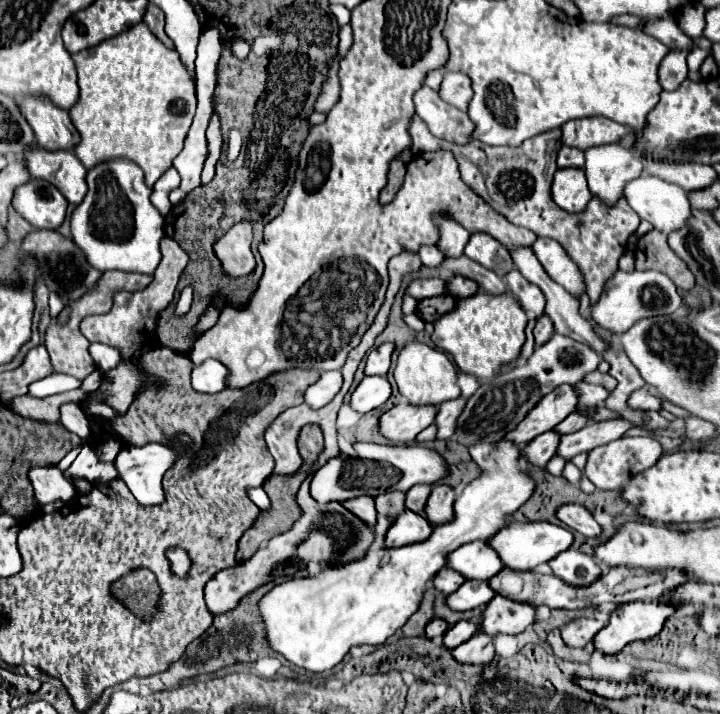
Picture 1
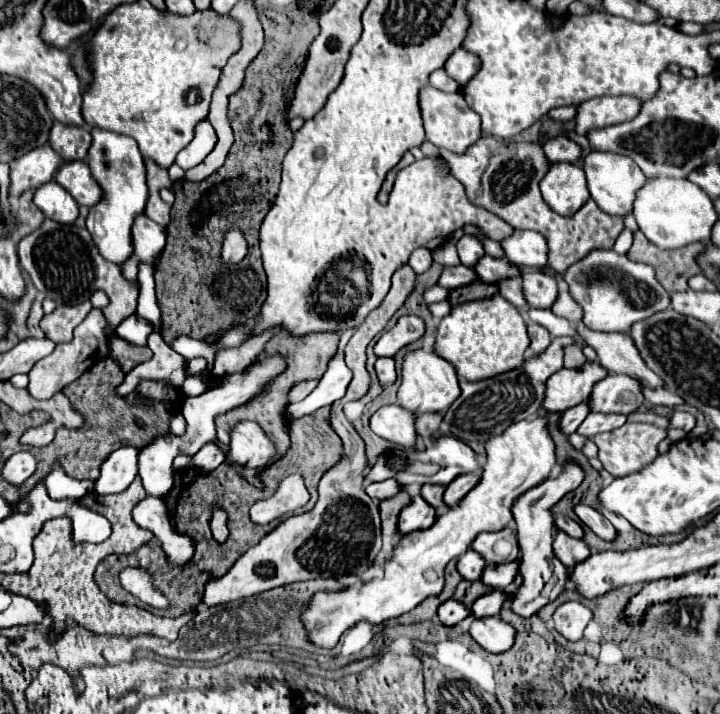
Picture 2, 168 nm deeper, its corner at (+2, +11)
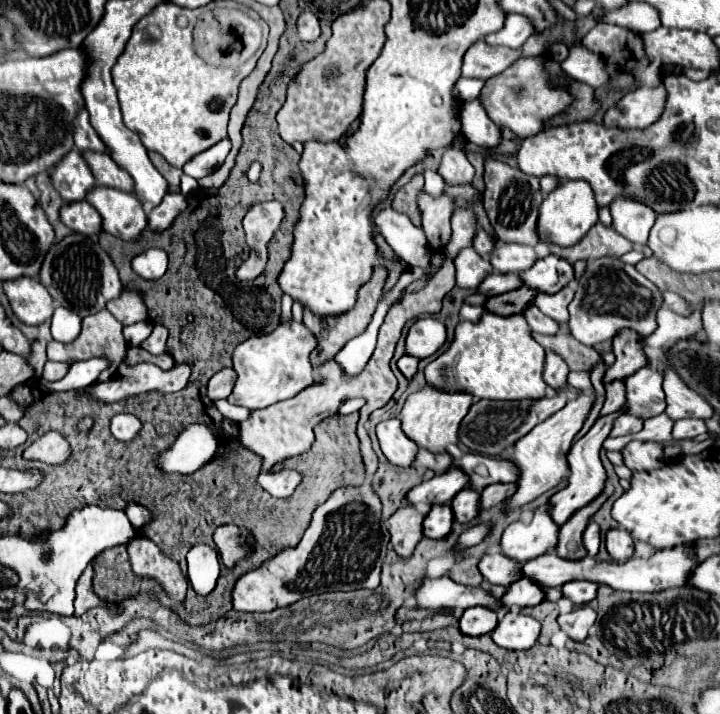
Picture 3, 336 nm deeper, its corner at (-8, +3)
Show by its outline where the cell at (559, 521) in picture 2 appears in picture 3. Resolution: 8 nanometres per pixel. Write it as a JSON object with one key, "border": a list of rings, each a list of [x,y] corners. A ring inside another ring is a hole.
{"border":[[[590,521],[584,531],[584,547],[590,557],[596,557],[598,547],[600,547],[600,527],[596,521]]]}

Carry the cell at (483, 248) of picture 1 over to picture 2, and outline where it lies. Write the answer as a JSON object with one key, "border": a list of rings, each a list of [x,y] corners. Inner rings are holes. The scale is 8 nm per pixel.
{"border":[[[464,235],[462,239],[458,239],[456,247],[458,247],[458,255],[460,255],[462,265],[466,265],[466,267],[476,265],[486,255],[484,243],[478,235]]]}

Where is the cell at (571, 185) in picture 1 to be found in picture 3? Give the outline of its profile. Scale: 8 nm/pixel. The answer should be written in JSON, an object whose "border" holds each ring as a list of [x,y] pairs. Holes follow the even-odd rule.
{"border":[[[568,181],[544,197],[544,201],[540,205],[536,235],[542,241],[548,241],[552,245],[556,243],[560,247],[572,247],[586,235],[586,231],[596,221],[598,221],[598,207],[596,207],[590,185],[586,185],[586,181]]]}

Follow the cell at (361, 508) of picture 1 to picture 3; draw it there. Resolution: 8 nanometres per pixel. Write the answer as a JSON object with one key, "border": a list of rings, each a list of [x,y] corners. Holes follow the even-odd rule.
{"border":[[[452,465],[446,473],[434,475],[430,481],[424,481],[418,487],[414,487],[408,493],[408,501],[412,505],[420,505],[420,503],[430,503],[430,505],[434,505],[434,503],[450,503],[456,493],[460,493],[462,489],[468,489],[468,487],[470,487],[468,475],[464,475],[462,469]]]}

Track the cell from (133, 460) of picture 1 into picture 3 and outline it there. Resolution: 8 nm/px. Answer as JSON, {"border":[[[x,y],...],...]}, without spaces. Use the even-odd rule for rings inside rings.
{"border":[[[290,319],[288,323],[280,323],[280,327],[274,329],[270,335],[250,337],[244,343],[240,343],[234,349],[234,371],[238,373],[238,381],[230,395],[230,403],[244,405],[250,409],[262,409],[262,407],[268,407],[268,405],[274,405],[278,401],[298,395],[302,389],[314,383],[314,369],[310,363],[310,353],[316,349],[316,345],[318,345],[318,339],[314,337],[314,333],[310,333],[302,321],[294,321],[294,319]]]}

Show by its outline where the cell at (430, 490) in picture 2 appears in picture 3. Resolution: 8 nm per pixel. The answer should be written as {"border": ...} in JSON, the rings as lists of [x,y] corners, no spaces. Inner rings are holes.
{"border":[[[464,489],[450,501],[450,507],[454,511],[456,521],[468,523],[480,513],[480,493],[474,489]]]}

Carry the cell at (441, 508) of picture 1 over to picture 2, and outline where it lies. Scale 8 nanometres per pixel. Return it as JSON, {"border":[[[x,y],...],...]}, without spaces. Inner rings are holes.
{"border":[[[464,473],[464,475],[458,475],[454,481],[450,481],[450,485],[446,485],[446,493],[444,493],[444,503],[448,507],[454,507],[476,483],[478,483],[480,475],[478,473]]]}

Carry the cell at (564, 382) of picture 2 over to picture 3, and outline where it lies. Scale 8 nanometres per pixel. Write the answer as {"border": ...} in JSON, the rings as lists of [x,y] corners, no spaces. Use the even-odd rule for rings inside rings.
{"border":[[[624,329],[624,333],[616,333],[616,337],[612,339],[612,351],[616,355],[616,363],[606,369],[604,383],[630,377],[632,373],[636,373],[636,369],[646,365],[642,337],[638,333],[632,333],[632,329]]]}

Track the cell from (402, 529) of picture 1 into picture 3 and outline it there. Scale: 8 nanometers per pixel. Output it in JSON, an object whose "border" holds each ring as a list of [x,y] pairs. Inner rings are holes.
{"border":[[[434,505],[424,519],[424,535],[430,539],[444,539],[450,533],[454,515],[450,505]]]}

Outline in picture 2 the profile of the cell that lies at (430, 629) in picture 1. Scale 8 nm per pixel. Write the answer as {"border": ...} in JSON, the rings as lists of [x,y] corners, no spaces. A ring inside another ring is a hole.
{"border":[[[448,599],[446,603],[442,603],[442,605],[438,607],[438,619],[440,619],[442,625],[456,625],[456,623],[460,623],[464,617],[468,617],[468,615],[470,615],[468,609],[466,609],[462,603],[454,601],[454,599]]]}

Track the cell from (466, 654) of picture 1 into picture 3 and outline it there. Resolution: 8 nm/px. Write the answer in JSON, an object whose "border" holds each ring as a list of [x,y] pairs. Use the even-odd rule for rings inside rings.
{"border":[[[506,611],[492,631],[492,639],[504,649],[530,649],[538,643],[540,629],[542,625],[538,619],[518,611]]]}

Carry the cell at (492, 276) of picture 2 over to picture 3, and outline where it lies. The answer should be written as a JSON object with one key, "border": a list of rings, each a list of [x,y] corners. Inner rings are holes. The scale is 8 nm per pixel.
{"border":[[[546,255],[544,259],[538,259],[534,267],[520,275],[526,287],[538,289],[542,293],[558,293],[562,287],[576,279],[574,265],[558,255]]]}

